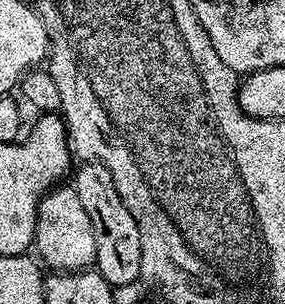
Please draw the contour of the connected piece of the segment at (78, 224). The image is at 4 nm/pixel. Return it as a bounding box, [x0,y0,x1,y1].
[33,187,96,273]

